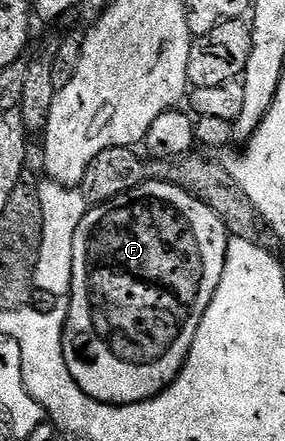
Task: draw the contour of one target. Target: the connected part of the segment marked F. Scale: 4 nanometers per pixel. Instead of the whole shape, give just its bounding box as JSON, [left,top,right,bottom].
[63,178,231,407]

